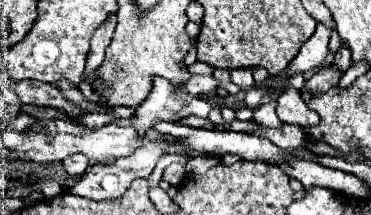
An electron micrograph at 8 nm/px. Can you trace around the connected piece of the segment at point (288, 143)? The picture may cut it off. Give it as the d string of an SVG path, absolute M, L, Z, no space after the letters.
M283 125L281 129L259 129L255 133L261 137L267 137L281 149L299 149L307 143L307 135L303 133L301 127L295 127L295 125Z

